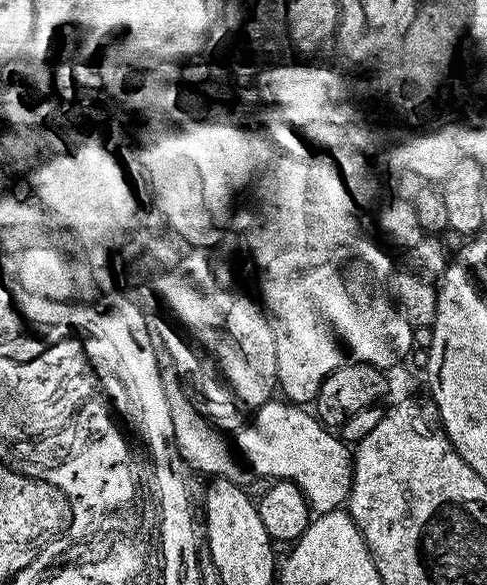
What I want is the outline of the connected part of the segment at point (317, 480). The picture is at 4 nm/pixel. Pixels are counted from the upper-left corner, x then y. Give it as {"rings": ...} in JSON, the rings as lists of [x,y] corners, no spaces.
{"rings":[[[274,405],[269,410],[261,412],[258,424],[254,427],[254,432],[248,440],[248,452],[251,459],[259,468],[275,467],[273,470],[278,473],[293,473],[305,482],[311,495],[319,504],[329,505],[332,503],[345,503],[352,491],[353,469],[356,468],[354,457],[355,448],[348,443],[339,441],[338,436],[326,431],[318,424],[318,419],[314,415],[309,415],[301,406],[282,407]]]}

